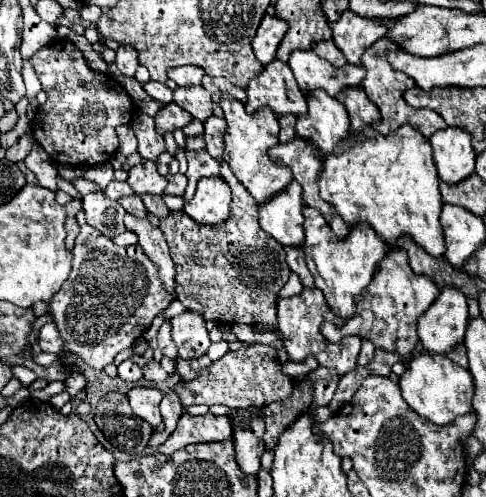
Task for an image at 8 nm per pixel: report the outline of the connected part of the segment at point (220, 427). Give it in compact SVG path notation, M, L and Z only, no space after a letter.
M184 412L182 418L178 420L176 430L160 446L160 452L162 454L172 454L172 452L182 450L188 444L196 444L196 442L234 440L232 420L234 418L230 418L230 416L214 416L214 414L190 416L190 414Z

